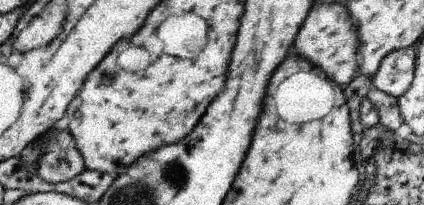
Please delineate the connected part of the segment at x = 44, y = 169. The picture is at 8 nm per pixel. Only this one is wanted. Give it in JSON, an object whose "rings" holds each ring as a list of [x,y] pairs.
{"rings":[[[51,130],[47,136],[41,136],[37,140],[37,144],[39,144],[39,152],[43,152],[43,156],[39,156],[39,166],[33,172],[39,178],[43,178],[43,182],[61,184],[67,180],[75,180],[75,176],[85,172],[83,154],[79,154],[79,150],[75,146],[75,138],[71,138],[71,134],[67,130]]]}

